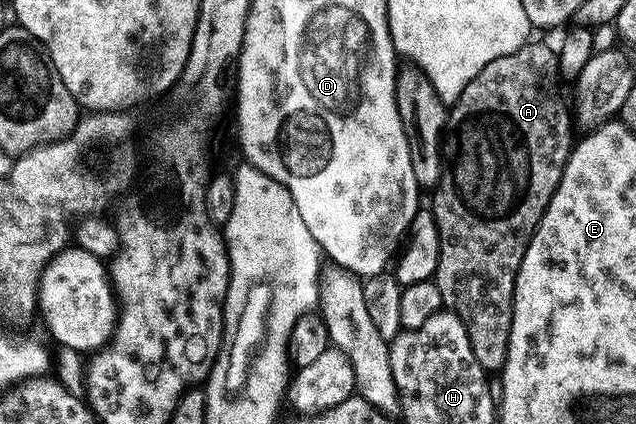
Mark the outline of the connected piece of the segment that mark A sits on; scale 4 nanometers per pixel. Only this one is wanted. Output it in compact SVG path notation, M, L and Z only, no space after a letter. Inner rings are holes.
M526 43L511 55L487 63L487 67L463 87L456 105L447 113L447 128L441 141L441 177L431 193L431 208L441 244L435 274L441 300L465 322L475 357L487 371L500 371L505 367L517 272L529 240L559 187L571 152L571 109L565 106L557 90L558 54L545 45L533 44Z

